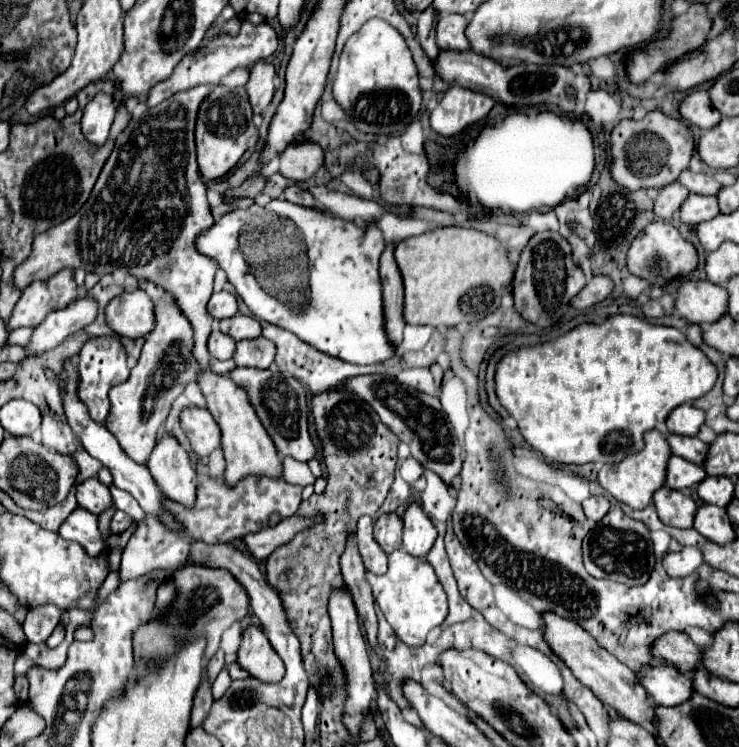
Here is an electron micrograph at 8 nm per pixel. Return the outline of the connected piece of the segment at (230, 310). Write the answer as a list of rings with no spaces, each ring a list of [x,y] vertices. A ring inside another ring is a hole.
[[[218,292],[218,294],[212,294],[210,302],[208,302],[208,312],[222,320],[222,318],[230,318],[236,314],[236,296],[230,294],[230,292]]]

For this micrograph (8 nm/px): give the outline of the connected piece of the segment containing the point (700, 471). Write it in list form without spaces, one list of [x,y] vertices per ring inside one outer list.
[[[670,456],[668,472],[666,472],[666,486],[672,490],[684,490],[692,484],[698,484],[706,478],[706,472],[700,464],[692,464],[684,458]]]

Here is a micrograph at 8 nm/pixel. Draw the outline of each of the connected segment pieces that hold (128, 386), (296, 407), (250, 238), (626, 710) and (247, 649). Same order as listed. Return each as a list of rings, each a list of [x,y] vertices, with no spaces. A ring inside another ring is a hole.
[[[164,292],[164,298],[154,302],[156,326],[146,336],[138,364],[132,368],[126,382],[110,390],[110,414],[106,420],[108,430],[118,438],[124,452],[138,464],[144,464],[156,446],[156,436],[162,430],[172,402],[184,392],[184,388],[202,372],[200,362],[192,354],[194,330],[190,320],[180,312],[174,298]]]
[[[234,368],[228,378],[244,388],[252,408],[256,410],[262,426],[274,440],[280,456],[292,456],[300,462],[308,462],[314,458],[314,444],[308,434],[308,406],[306,406],[306,388],[296,378],[284,376],[274,370],[258,370],[258,368]]]
[[[286,200],[278,204],[270,202],[264,208],[252,204],[248,208],[226,212],[212,228],[198,234],[196,250],[218,262],[218,266],[228,274],[228,282],[234,284],[236,294],[258,318],[294,332],[316,350],[352,364],[378,364],[392,358],[394,348],[384,336],[382,288],[378,276],[378,260],[384,250],[380,230],[374,224],[362,230],[354,222],[326,218],[316,208],[296,206]]]
[[[546,612],[542,614],[542,618],[546,624],[544,638],[550,644],[550,648],[554,650],[554,654],[560,656],[566,662],[566,666],[574,672],[574,676],[584,686],[588,686],[612,712],[616,712],[632,722],[638,722],[638,724],[654,722],[654,716],[652,716],[654,706],[646,704],[646,692],[638,684],[636,674],[628,666],[620,664],[612,654],[608,654],[604,648],[600,648],[596,644],[596,640],[592,640],[592,636],[588,636],[588,632],[584,632],[578,624],[572,624],[572,620],[552,616]]]
[[[248,626],[242,632],[242,646],[238,650],[238,664],[252,678],[264,684],[276,684],[284,676],[284,662],[270,646],[260,626]]]

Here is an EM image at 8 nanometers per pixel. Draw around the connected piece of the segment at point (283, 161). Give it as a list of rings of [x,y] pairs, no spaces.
[[[304,140],[292,142],[280,154],[280,174],[290,180],[308,180],[312,178],[324,164],[324,150],[320,144]]]

